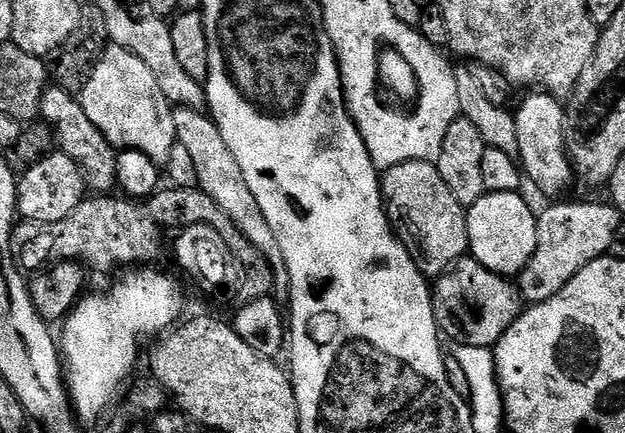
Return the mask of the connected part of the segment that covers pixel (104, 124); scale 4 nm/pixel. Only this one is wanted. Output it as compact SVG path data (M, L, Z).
M108 47L91 77L84 82L78 102L85 114L89 114L89 122L105 134L116 150L141 150L141 154L149 154L160 166L166 165L169 154L173 154L173 146L177 143L173 105L161 94L153 70L128 48Z

